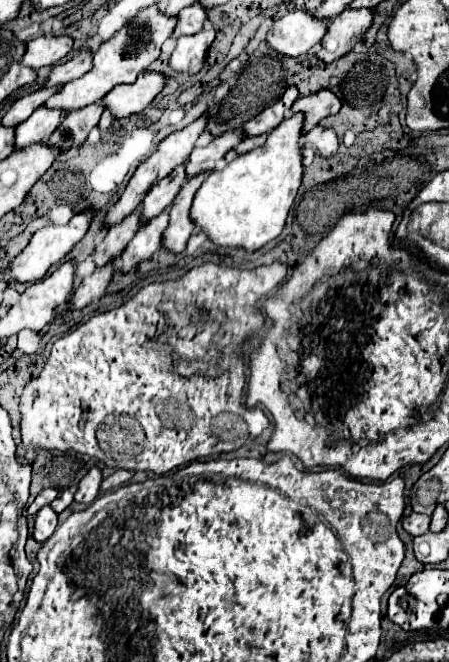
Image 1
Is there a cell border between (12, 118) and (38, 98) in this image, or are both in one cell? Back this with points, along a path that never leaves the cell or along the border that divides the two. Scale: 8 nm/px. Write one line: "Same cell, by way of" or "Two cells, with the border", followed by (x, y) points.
Same cell, by way of (25, 105)

